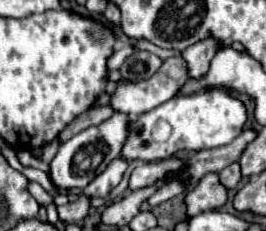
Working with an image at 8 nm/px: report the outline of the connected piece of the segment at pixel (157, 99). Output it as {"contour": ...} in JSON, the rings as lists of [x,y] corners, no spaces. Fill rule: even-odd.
{"contour":[[[167,58],[149,80],[117,82],[117,92],[111,96],[111,106],[115,112],[139,116],[175,98],[187,80],[189,68],[185,58]]]}

